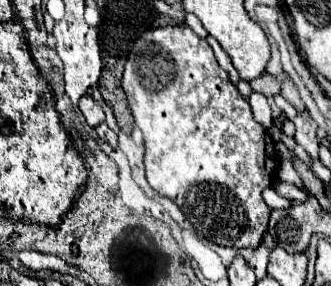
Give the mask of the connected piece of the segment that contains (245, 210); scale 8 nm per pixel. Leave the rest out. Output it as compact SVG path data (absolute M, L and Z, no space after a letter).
M187 25L145 31L135 41L125 63L121 87L127 93L135 123L145 137L145 169L149 185L159 195L175 201L201 237L223 247L257 249L271 215L261 191L271 187L281 161L275 141L253 119L249 103L219 67L209 43L197 37Z

